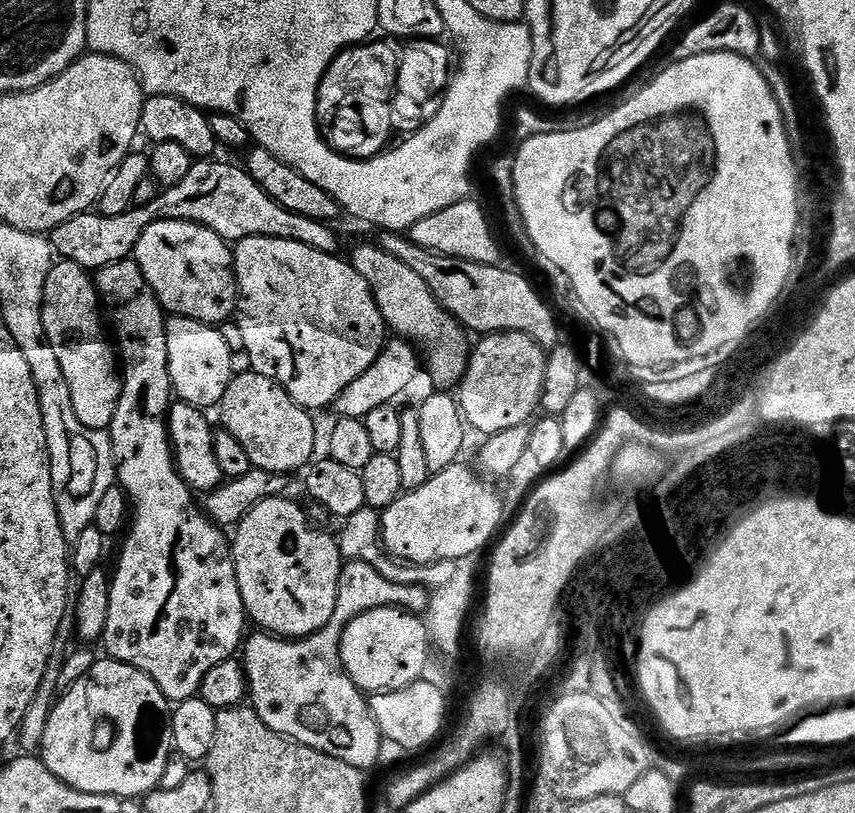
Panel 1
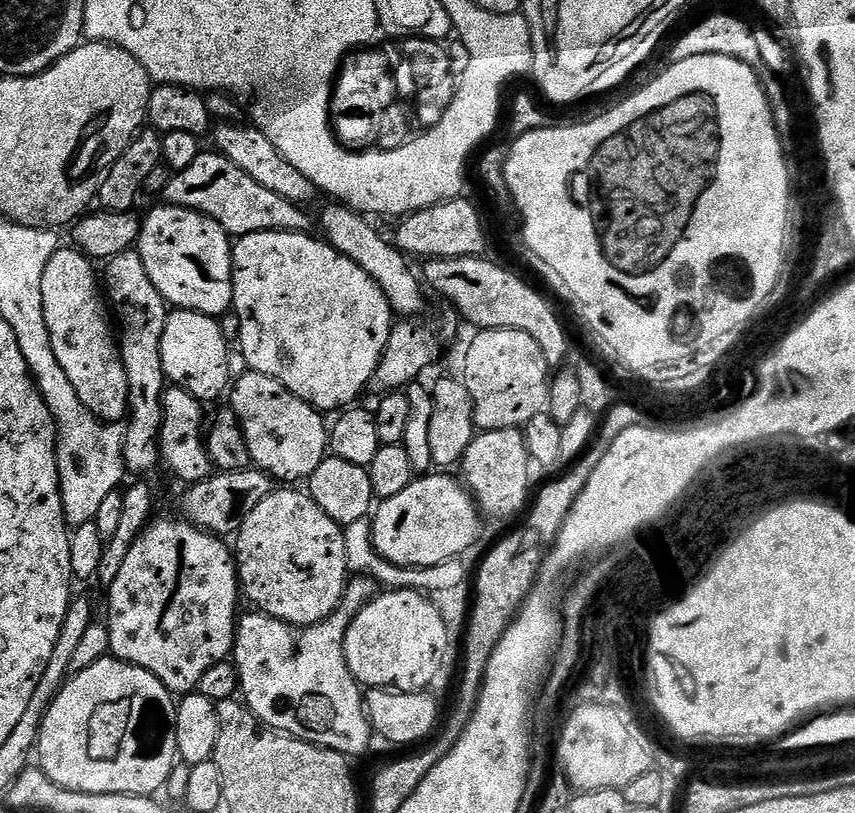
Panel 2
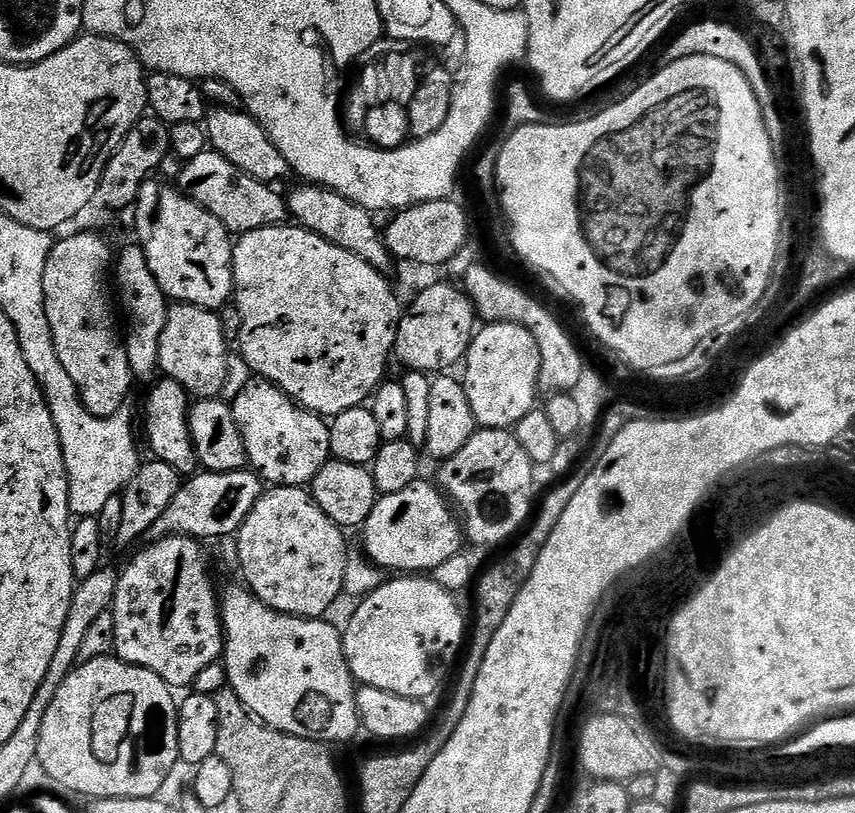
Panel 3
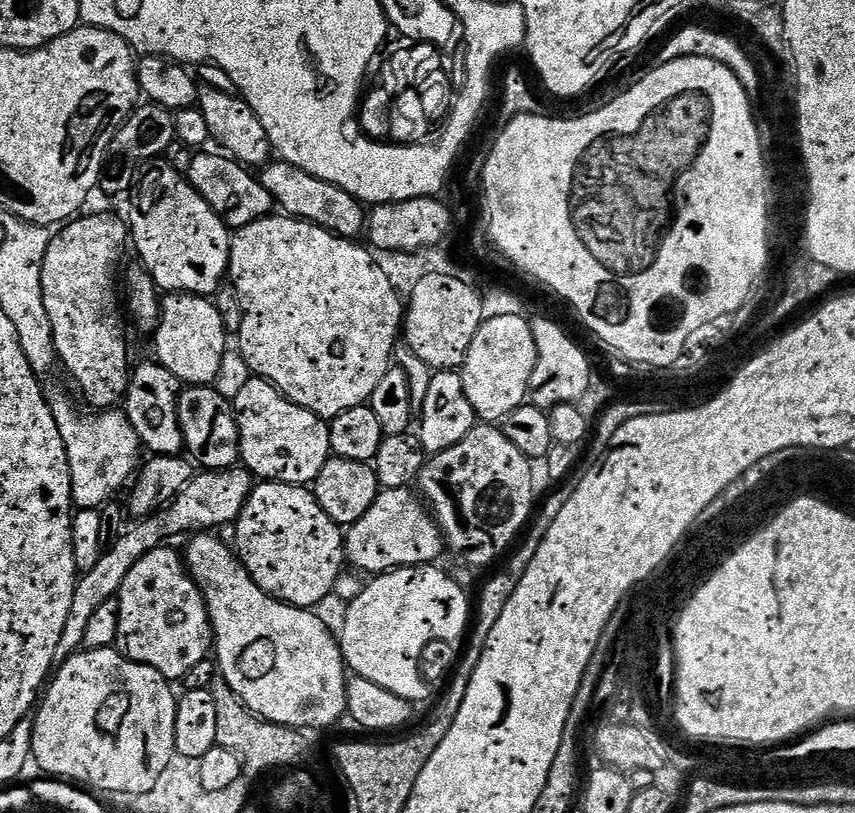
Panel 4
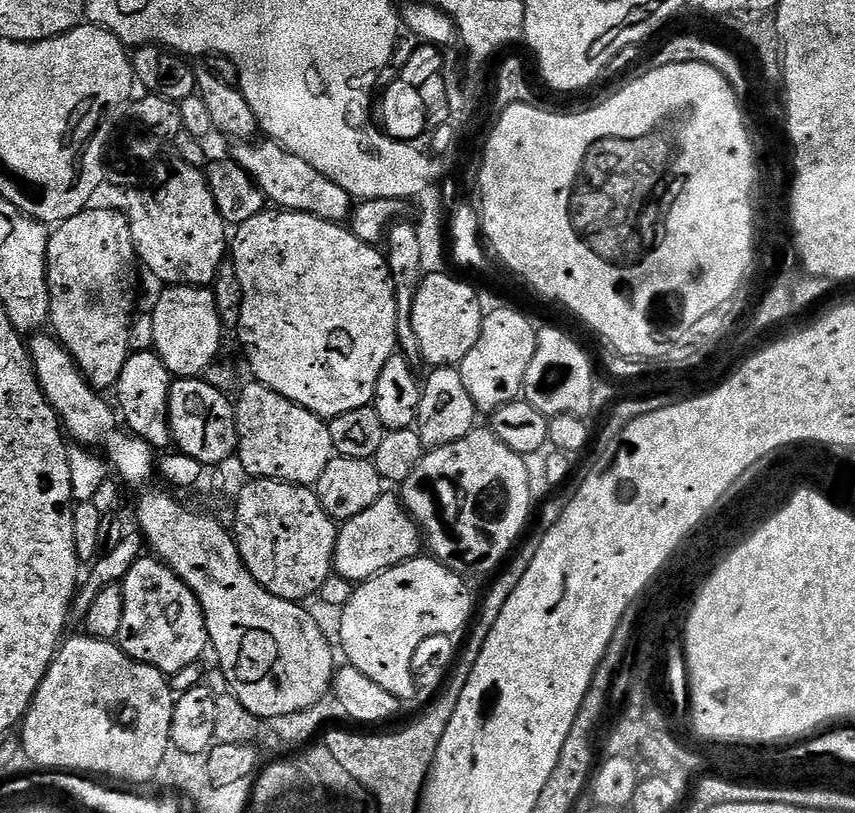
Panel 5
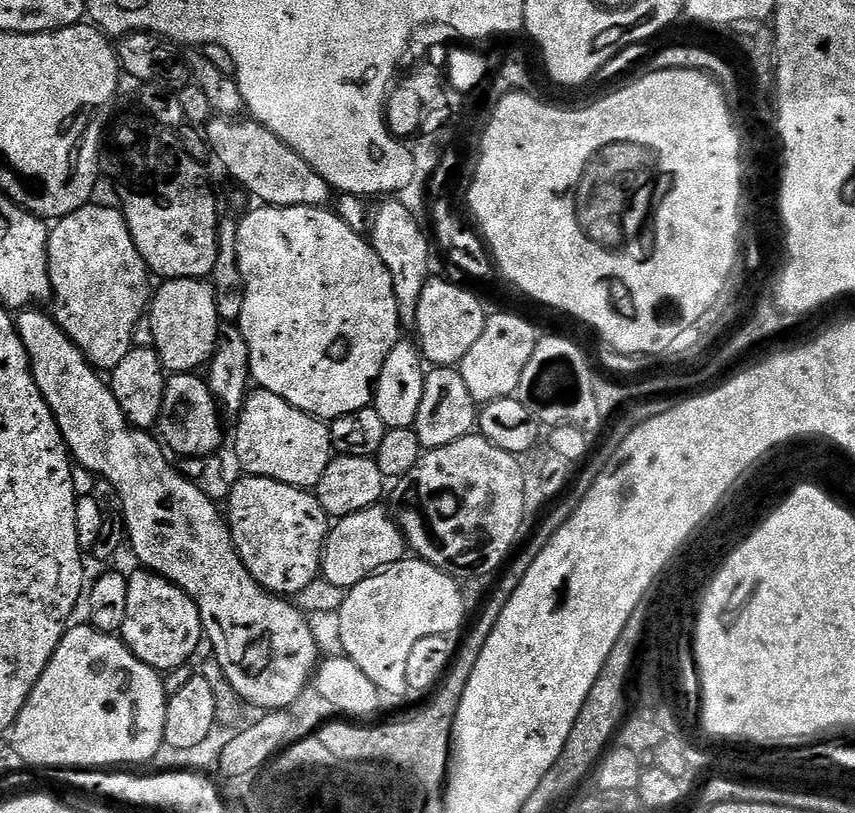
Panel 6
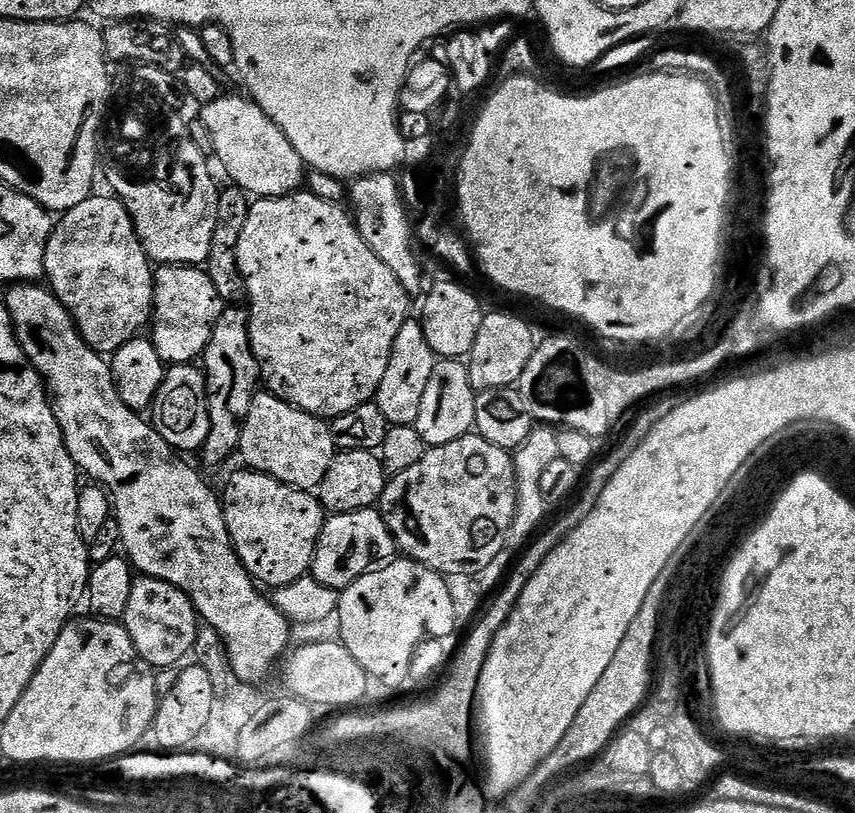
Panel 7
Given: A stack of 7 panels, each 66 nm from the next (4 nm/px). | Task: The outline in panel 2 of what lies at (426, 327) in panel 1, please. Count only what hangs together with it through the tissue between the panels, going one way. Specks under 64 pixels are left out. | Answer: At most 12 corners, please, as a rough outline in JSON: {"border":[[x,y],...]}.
{"border":[[328,202],[327,243],[378,282],[400,318],[419,317],[425,289],[405,253],[361,213]]}

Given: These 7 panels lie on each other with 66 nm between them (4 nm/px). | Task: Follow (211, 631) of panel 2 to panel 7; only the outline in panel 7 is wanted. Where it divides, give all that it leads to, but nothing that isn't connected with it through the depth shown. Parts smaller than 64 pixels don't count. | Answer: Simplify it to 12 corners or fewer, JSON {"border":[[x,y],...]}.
{"border":[[153,576],[133,579],[122,621],[154,670],[193,651],[190,597]]}

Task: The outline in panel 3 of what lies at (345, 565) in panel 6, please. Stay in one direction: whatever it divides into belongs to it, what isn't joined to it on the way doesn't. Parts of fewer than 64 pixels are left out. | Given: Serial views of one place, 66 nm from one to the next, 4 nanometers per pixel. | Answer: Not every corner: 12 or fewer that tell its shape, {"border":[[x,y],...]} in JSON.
{"border":[[435,483],[381,495],[362,526],[376,567],[430,574],[466,537]]}

